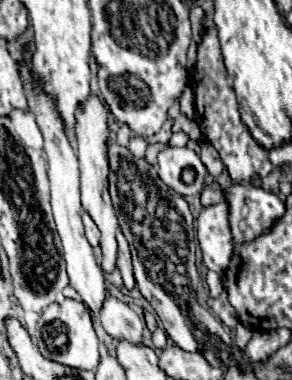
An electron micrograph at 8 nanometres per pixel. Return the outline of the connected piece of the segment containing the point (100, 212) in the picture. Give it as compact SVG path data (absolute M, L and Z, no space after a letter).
M91 96L77 112L77 154L79 154L79 168L81 168L81 204L87 210L87 214L93 218L101 232L101 252L103 252L103 262L101 270L105 274L111 274L117 268L117 230L119 222L109 198L107 190L107 176L109 176L109 162L107 162L107 108Z

